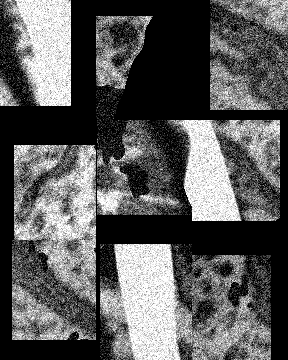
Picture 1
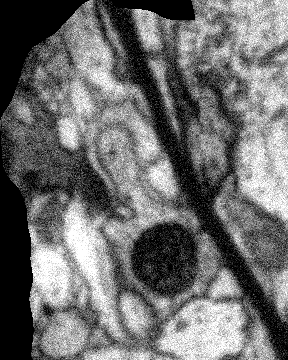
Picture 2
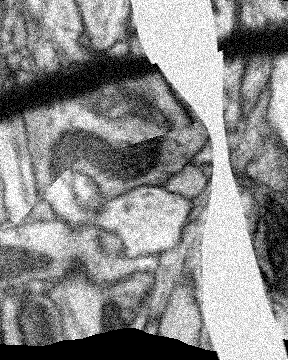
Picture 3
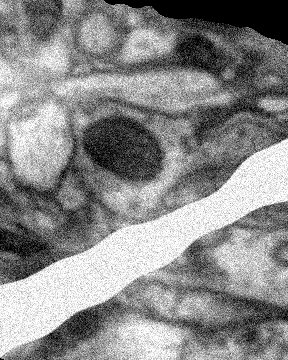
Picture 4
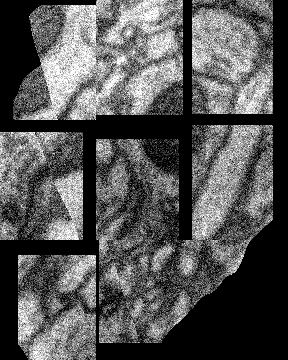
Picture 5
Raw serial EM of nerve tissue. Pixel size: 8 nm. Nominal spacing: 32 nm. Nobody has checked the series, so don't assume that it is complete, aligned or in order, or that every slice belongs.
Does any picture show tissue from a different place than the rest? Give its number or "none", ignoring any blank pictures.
1

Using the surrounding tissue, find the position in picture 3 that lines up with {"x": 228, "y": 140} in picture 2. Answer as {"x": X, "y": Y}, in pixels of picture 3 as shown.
{"x": 245, "y": 64}

